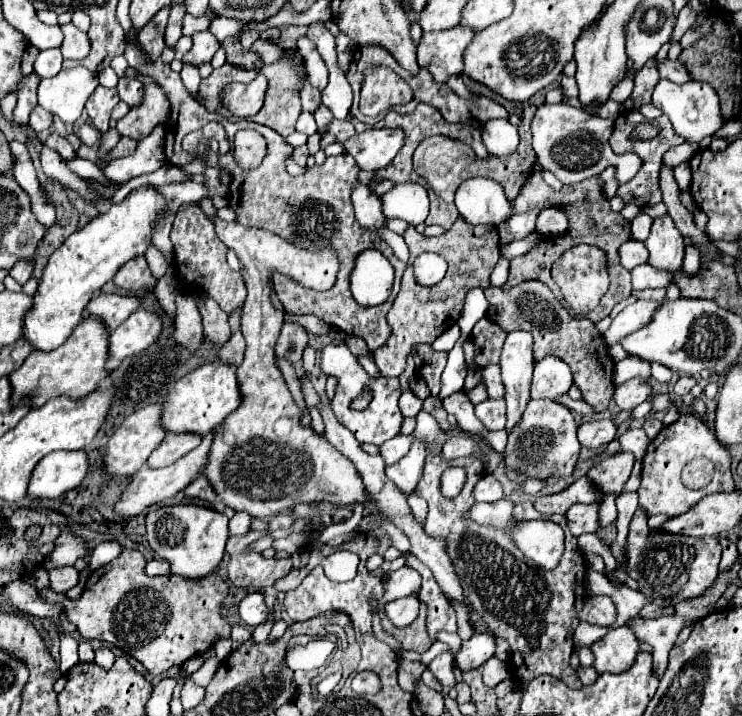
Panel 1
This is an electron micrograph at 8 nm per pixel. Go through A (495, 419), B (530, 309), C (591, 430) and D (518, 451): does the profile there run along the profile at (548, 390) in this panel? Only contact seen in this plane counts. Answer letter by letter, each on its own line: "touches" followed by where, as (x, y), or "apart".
A: apart
B: touches (560, 360)
C: apart
D: touches (542, 398)

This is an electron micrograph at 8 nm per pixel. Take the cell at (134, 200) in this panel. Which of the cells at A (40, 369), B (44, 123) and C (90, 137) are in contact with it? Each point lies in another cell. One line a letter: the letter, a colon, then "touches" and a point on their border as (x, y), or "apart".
A: touches (64, 341)
B: apart
C: apart

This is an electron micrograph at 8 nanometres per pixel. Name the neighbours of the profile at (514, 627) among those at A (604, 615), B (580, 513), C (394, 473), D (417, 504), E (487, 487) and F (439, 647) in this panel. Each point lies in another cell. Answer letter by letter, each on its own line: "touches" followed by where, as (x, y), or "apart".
A: touches (581, 608)
B: touches (571, 533)
C: touches (422, 472)
D: touches (428, 508)
E: touches (474, 486)
F: apart

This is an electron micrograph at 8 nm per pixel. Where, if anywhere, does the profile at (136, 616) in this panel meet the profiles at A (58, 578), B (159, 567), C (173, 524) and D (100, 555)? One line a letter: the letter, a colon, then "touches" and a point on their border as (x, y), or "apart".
A: touches (55, 592)
B: touches (150, 575)
C: touches (191, 578)
D: touches (108, 562)

